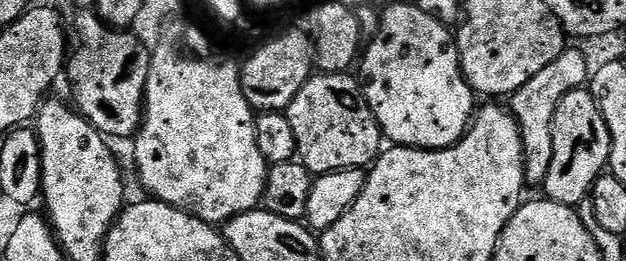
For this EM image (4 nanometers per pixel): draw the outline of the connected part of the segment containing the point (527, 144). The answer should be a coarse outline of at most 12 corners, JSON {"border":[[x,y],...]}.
{"border":[[572,48],[513,92],[524,178],[543,185],[554,158],[558,102],[589,83]]}

